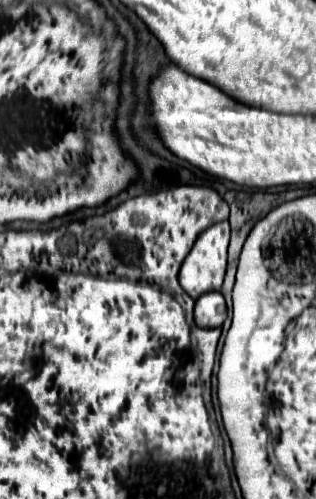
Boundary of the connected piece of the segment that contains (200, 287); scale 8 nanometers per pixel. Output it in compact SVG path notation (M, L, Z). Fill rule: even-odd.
M228 220L212 224L194 242L180 268L180 286L194 300L206 292L220 290L226 272L230 226Z

